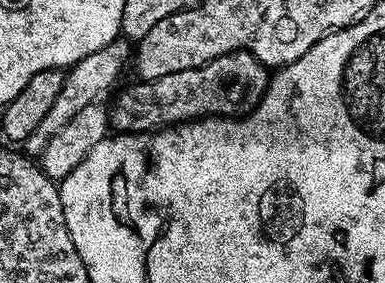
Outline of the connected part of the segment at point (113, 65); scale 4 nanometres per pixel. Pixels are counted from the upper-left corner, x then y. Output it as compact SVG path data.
M121 36L115 42L106 44L106 48L98 48L98 52L90 52L90 56L73 64L64 75L62 92L58 92L58 97L54 99L50 112L46 112L42 124L38 124L37 130L22 143L23 149L29 155L39 156L46 148L50 136L54 136L54 132L58 132L58 128L66 128L66 124L70 124L70 120L74 120L74 116L78 116L78 112L82 112L82 108L103 99L104 90L110 89L119 80L120 73L123 72L127 62L129 65L130 42L127 37Z

